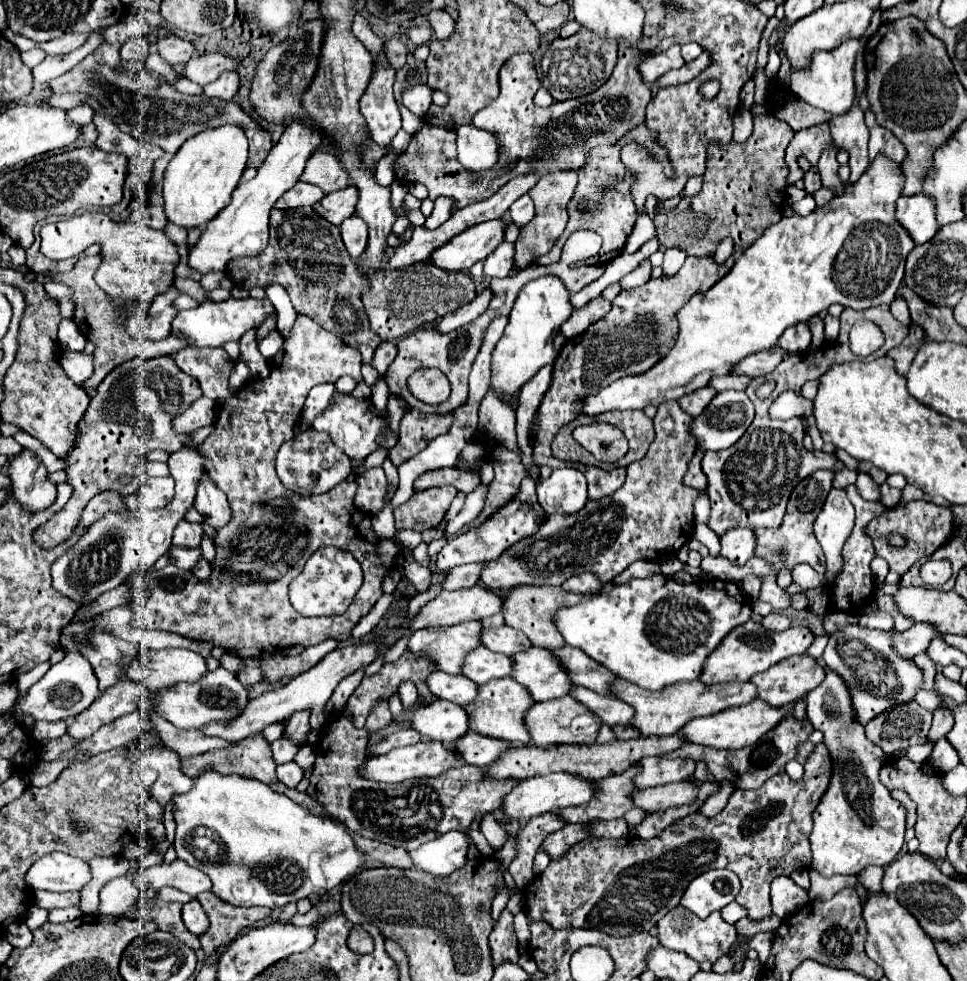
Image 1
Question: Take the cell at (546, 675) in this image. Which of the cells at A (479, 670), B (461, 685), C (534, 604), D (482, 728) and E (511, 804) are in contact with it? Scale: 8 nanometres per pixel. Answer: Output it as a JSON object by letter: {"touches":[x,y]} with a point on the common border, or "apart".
{"A":{"touches":[511,666]},"B":"apart","C":{"touches":[541,646]},"D":{"touches":[522,686]},"E":"apart"}

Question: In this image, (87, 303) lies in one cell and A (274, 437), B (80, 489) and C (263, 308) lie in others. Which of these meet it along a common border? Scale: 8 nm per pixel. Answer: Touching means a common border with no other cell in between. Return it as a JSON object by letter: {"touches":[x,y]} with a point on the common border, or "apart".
{"A":{"touches":[180,349]},"B":{"touches":[130,360]},"C":{"touches":[180,337]}}

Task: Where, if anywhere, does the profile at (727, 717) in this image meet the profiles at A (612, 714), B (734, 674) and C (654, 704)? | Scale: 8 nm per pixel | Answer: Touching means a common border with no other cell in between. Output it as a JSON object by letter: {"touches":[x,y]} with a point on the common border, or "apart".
{"A":"apart","B":"apart","C":{"touches":[715,713]}}

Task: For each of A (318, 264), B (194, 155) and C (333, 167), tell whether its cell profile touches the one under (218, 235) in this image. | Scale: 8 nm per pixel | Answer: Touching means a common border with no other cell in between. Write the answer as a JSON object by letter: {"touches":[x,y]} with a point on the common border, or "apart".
{"A":{"touches":[264,248]},"B":{"touches":[223,207]},"C":{"touches":[306,162]}}

